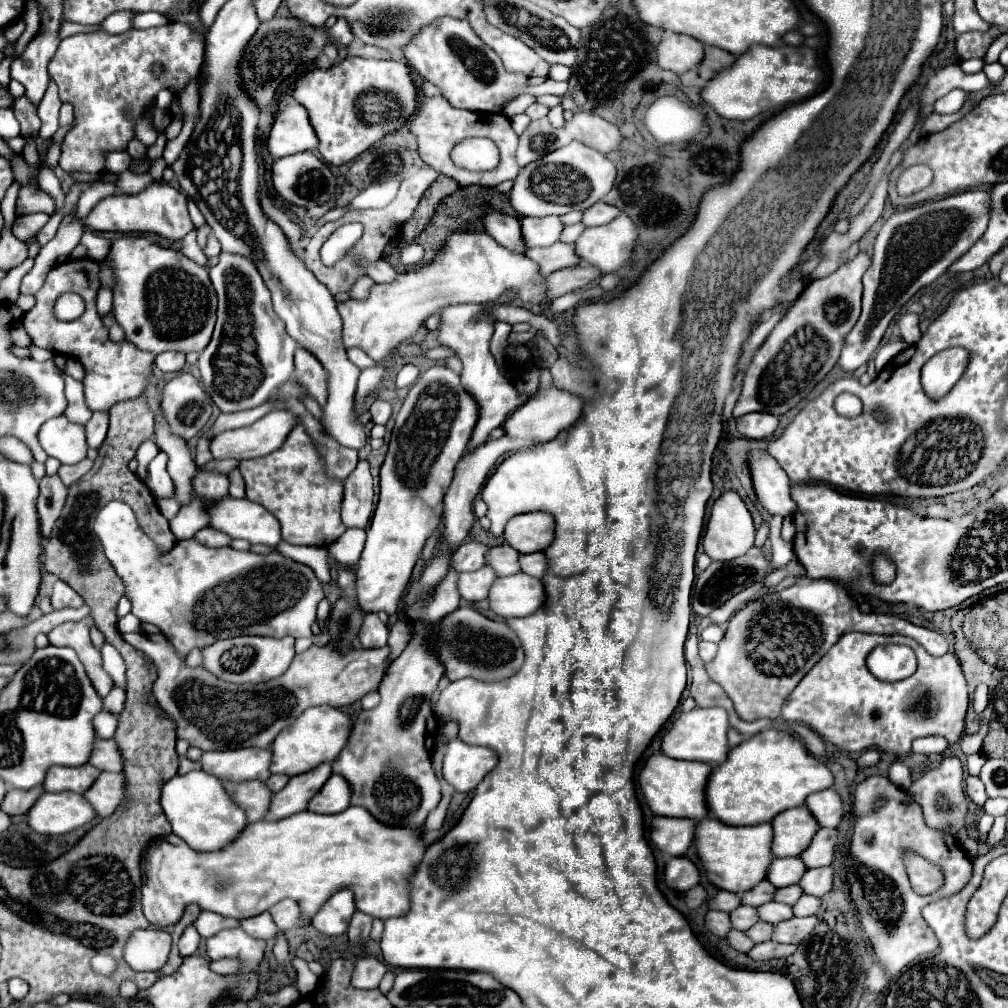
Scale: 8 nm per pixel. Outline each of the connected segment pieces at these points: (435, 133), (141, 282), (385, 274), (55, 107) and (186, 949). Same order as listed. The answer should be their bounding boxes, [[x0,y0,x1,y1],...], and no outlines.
[[409,96,519,186],[111,236,217,354],[363,260,397,284],[39,82,61,138],[179,926,201,958]]

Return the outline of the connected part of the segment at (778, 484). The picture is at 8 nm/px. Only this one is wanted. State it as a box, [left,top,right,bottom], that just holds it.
[749,451,796,517]

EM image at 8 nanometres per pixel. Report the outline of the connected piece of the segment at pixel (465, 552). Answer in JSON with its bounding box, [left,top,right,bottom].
[453,540,491,572]

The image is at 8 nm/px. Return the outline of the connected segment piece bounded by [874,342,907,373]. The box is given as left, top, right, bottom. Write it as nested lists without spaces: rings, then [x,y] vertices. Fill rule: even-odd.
[[[897,342],[897,344],[886,344],[880,347],[877,358],[875,359],[875,369],[879,373],[887,366],[899,352],[903,352],[907,348],[905,342]]]

